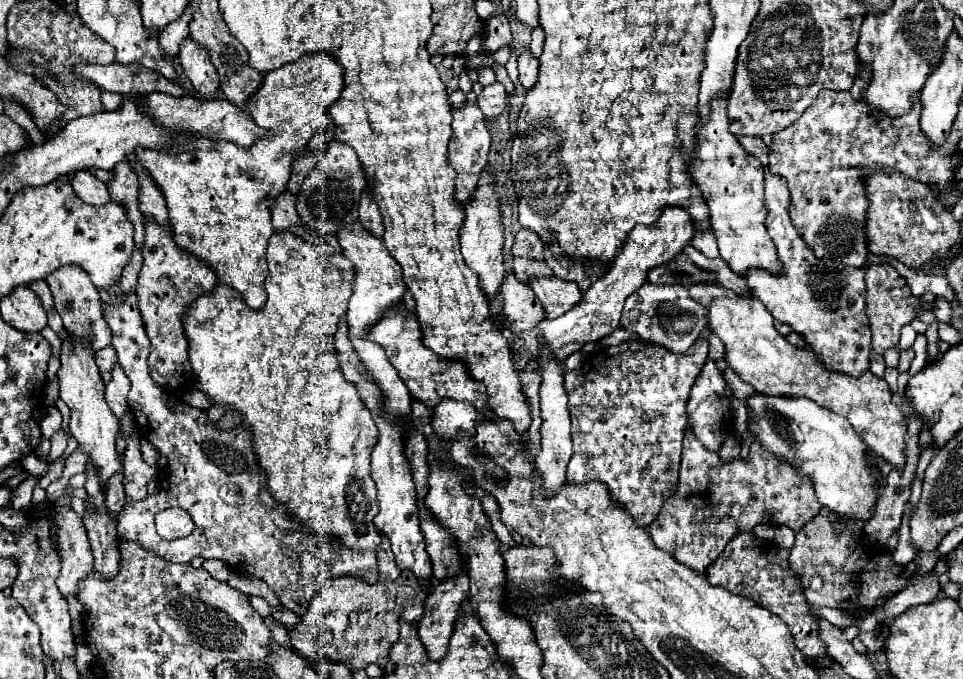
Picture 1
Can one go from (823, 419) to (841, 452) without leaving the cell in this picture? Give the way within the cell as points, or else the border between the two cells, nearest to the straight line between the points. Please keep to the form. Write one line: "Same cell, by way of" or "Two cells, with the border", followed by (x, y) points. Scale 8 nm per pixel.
Same cell, by way of (841, 444)

